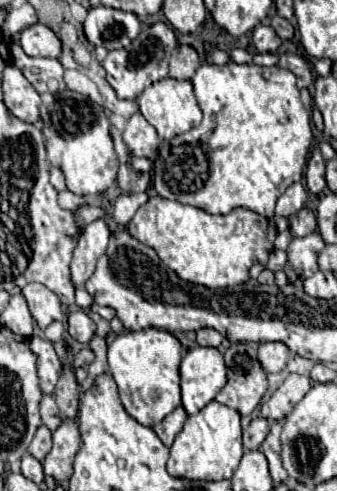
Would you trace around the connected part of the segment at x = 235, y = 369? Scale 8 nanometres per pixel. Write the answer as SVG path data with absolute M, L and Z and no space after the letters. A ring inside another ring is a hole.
M233 343L225 351L227 385L215 401L251 415L267 391L267 373L257 361L257 343Z

